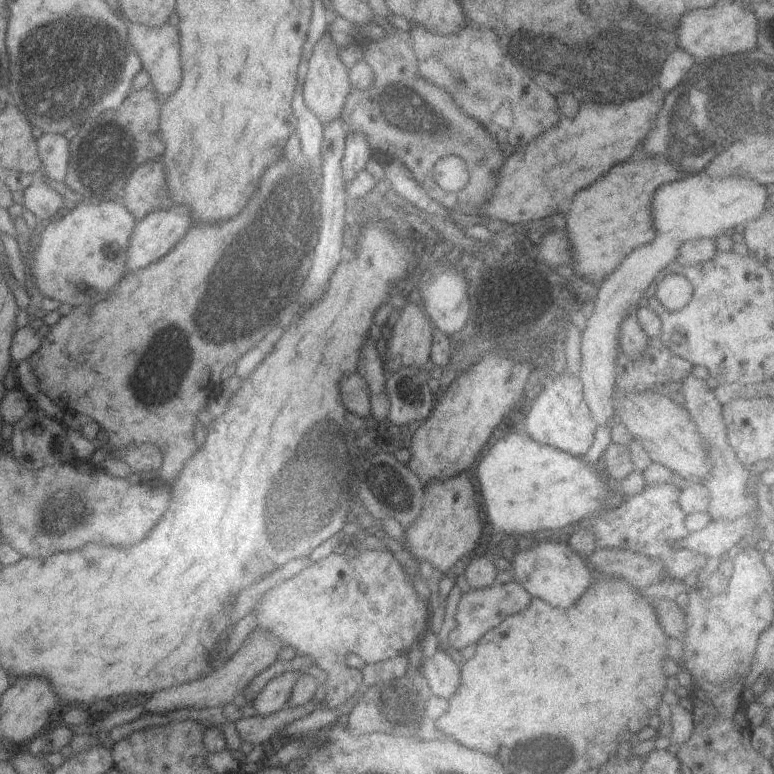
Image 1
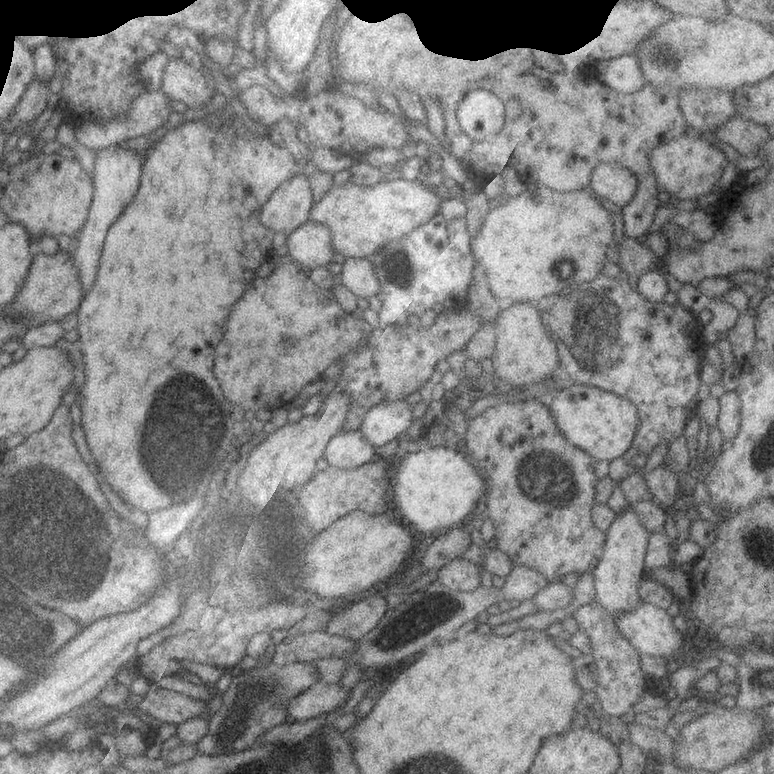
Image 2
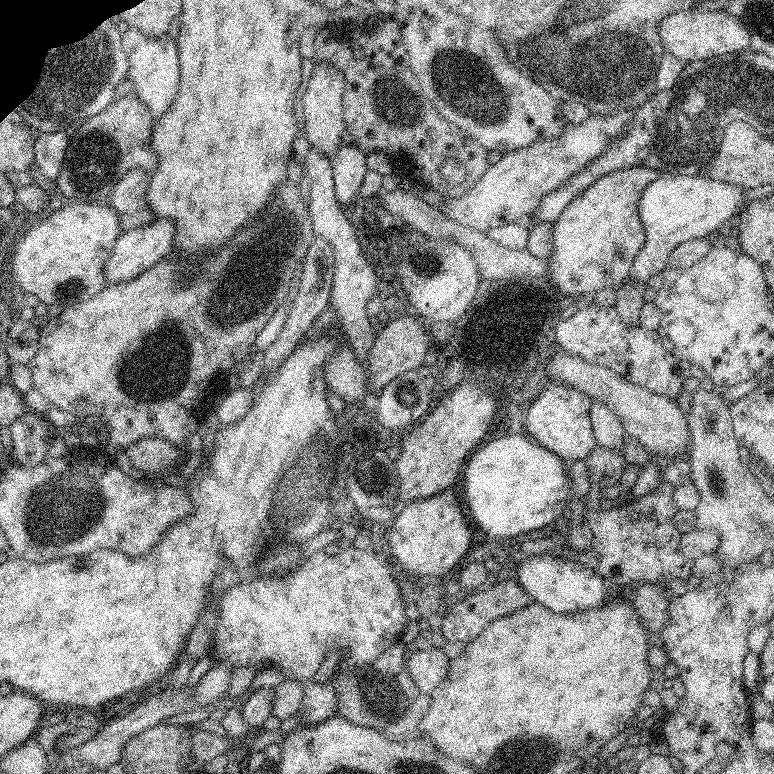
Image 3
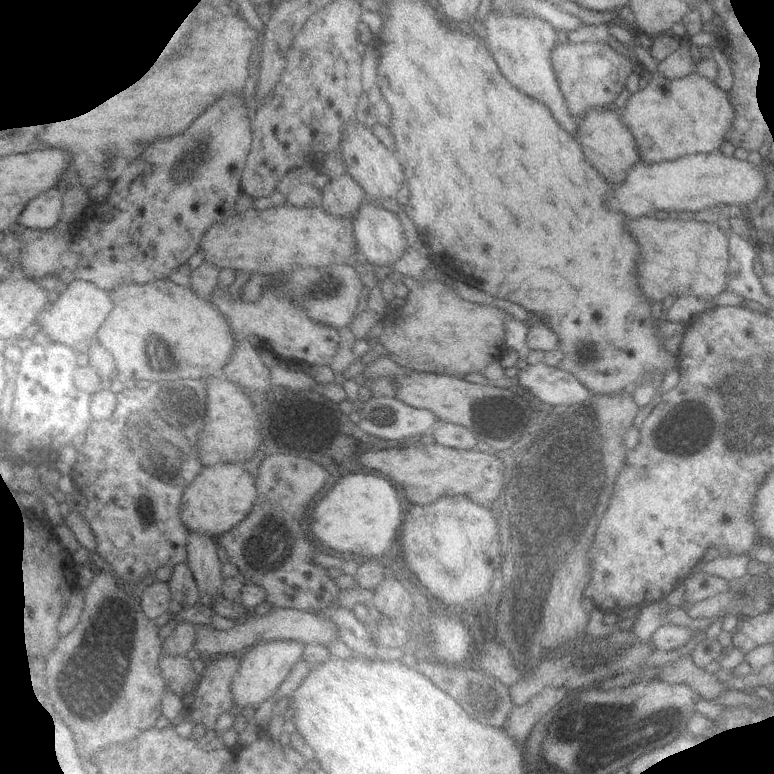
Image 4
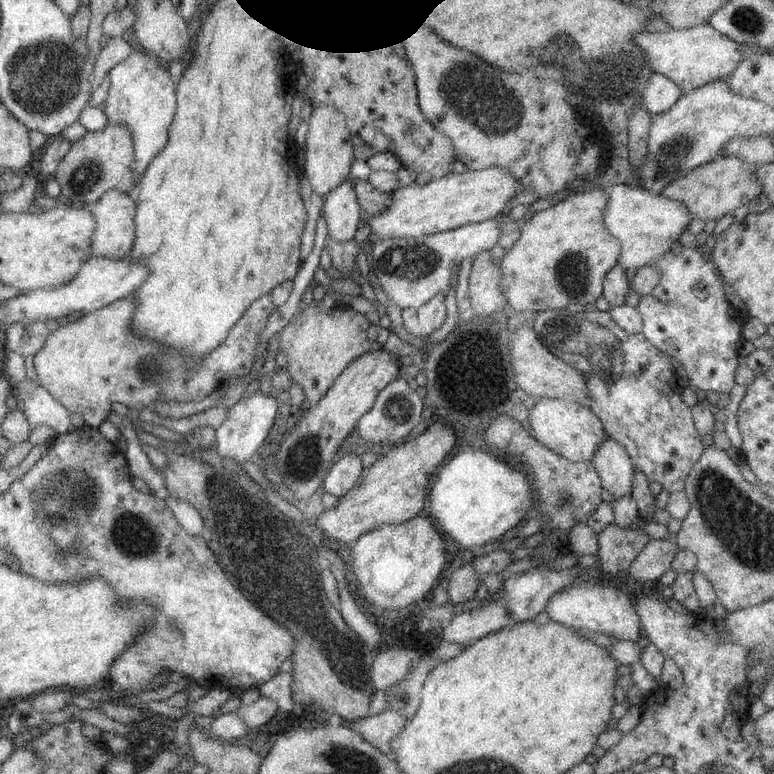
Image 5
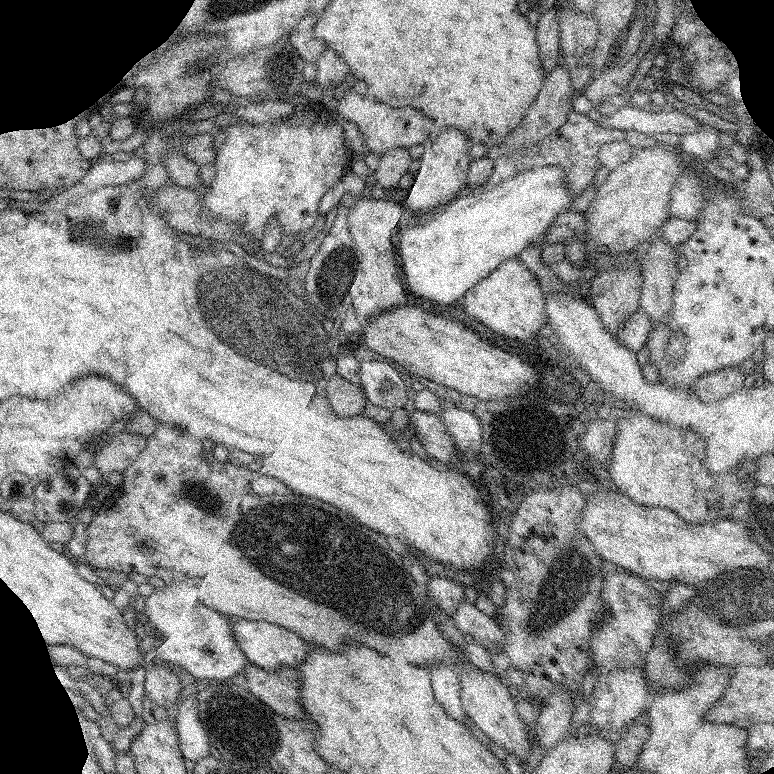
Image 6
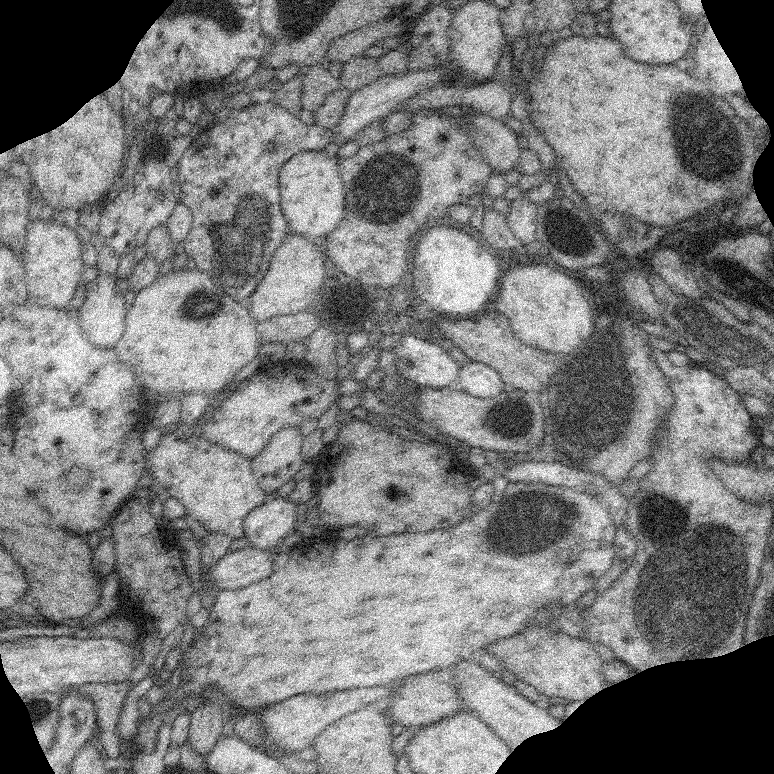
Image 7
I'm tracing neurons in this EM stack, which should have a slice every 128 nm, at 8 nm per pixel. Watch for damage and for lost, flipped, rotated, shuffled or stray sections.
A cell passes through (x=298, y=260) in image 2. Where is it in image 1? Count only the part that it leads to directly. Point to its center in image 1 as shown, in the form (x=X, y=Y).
(x=358, y=151)

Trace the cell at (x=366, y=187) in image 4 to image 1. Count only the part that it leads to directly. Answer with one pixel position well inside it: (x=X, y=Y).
(x=327, y=85)

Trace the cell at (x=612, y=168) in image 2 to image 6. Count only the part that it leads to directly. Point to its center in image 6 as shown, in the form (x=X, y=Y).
(x=753, y=423)

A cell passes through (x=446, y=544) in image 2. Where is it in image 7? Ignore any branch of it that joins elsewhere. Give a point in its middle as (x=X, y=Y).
(x=496, y=231)

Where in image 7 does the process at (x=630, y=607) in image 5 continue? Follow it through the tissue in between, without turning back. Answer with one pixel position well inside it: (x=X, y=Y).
(x=478, y=38)

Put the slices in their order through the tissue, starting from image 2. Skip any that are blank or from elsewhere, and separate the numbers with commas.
2, 7, 4, 5, 3, 1, 6

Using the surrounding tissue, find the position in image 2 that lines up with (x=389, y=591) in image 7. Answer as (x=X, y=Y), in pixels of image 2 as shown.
(x=190, y=289)

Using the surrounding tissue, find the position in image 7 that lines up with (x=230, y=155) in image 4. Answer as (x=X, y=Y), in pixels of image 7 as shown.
(x=104, y=511)

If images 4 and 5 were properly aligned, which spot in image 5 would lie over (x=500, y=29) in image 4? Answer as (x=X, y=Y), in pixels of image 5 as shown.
(x=151, y=96)

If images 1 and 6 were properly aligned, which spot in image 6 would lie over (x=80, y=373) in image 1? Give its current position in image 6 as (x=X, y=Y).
(x=127, y=532)

